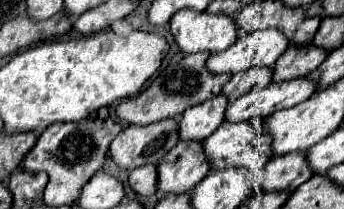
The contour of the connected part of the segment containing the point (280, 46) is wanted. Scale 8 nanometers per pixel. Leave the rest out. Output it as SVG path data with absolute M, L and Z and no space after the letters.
M258 30L240 36L228 50L212 54L206 60L206 68L212 74L236 74L252 66L274 66L286 46L288 40L280 30Z

